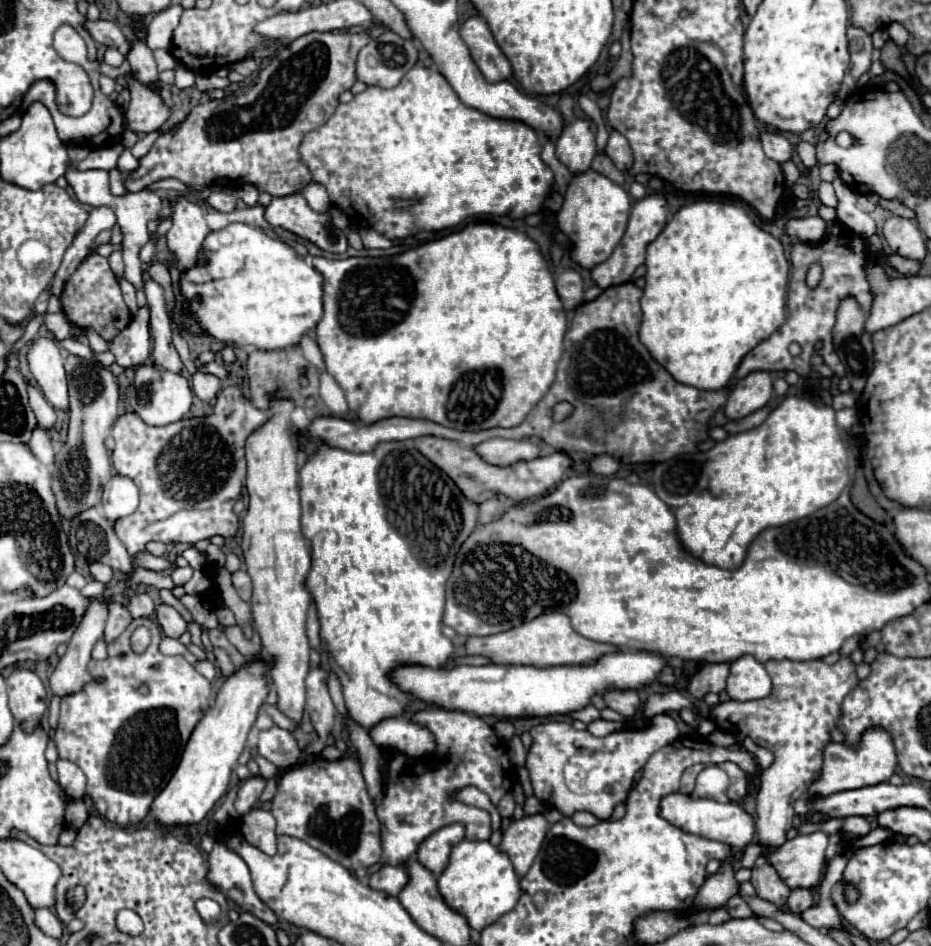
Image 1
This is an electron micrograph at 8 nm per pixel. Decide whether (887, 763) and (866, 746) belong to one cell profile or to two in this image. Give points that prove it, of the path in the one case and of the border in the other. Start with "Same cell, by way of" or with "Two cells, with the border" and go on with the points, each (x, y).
Same cell, by way of (880, 750)

